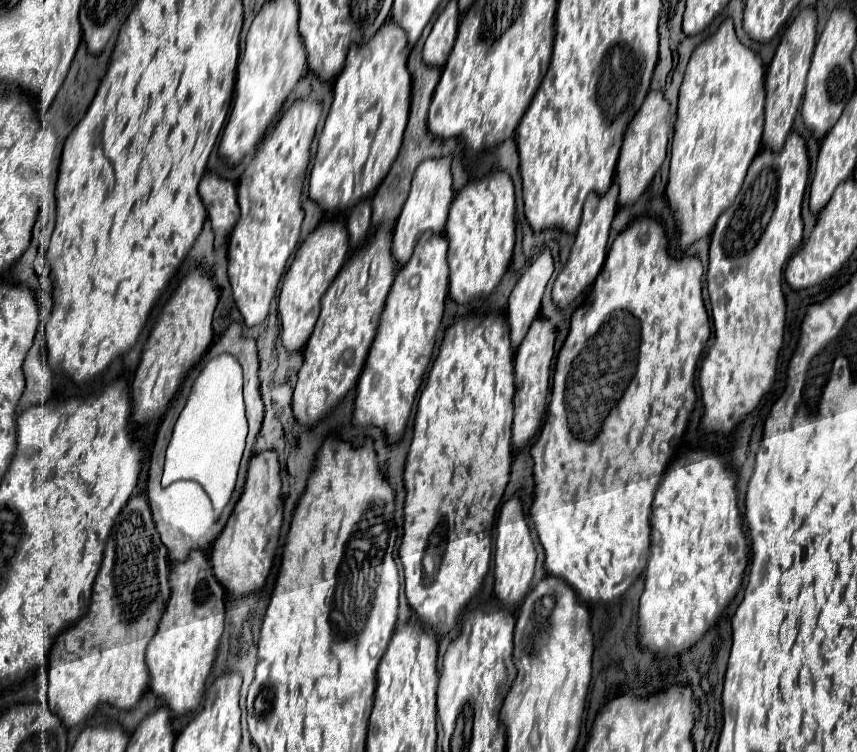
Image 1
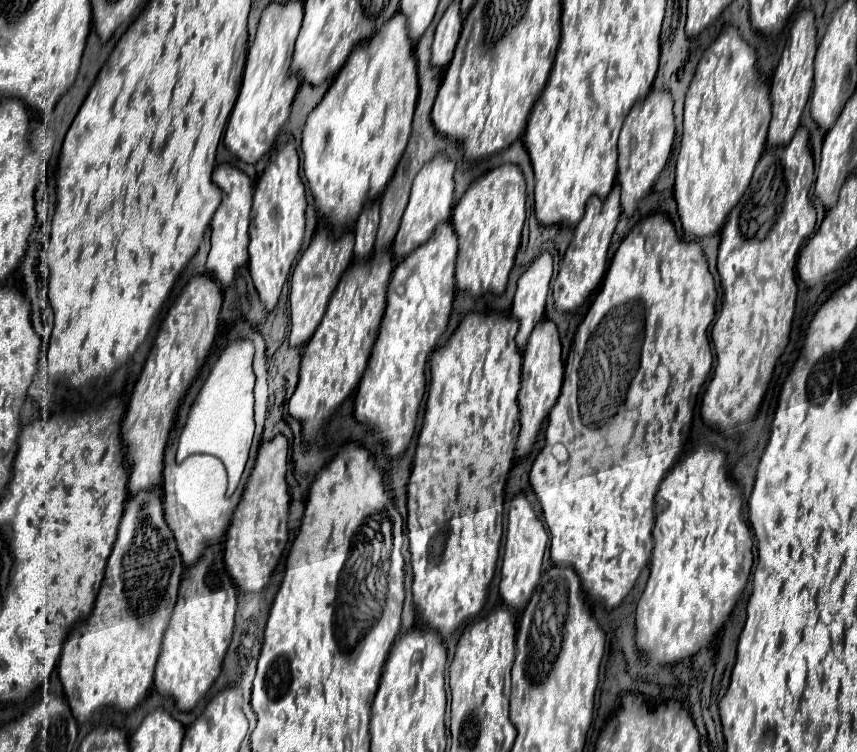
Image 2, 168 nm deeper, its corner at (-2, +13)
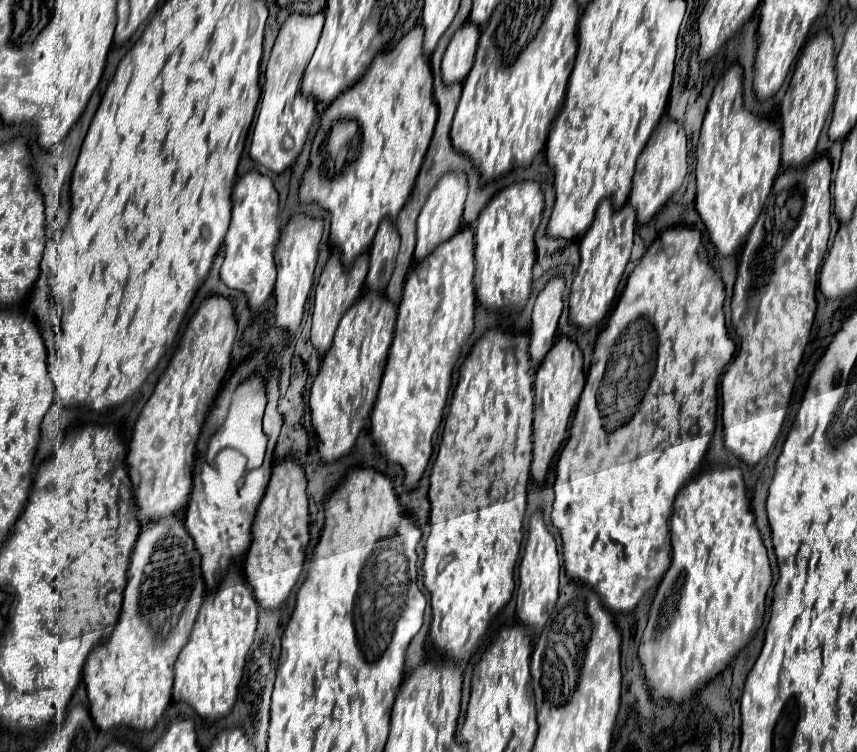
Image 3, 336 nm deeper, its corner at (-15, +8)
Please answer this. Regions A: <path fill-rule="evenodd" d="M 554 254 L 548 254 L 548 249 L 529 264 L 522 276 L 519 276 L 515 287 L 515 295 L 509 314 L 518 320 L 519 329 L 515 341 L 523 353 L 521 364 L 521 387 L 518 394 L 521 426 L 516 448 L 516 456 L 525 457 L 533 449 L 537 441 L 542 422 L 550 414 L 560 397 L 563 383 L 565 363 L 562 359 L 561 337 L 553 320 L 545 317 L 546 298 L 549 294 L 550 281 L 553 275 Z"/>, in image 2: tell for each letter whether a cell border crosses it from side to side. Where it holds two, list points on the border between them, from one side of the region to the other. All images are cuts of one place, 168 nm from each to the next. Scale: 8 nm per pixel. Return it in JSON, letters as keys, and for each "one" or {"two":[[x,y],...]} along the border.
{"A":{"two":[[544,317],[533,326],[523,351]]}}

